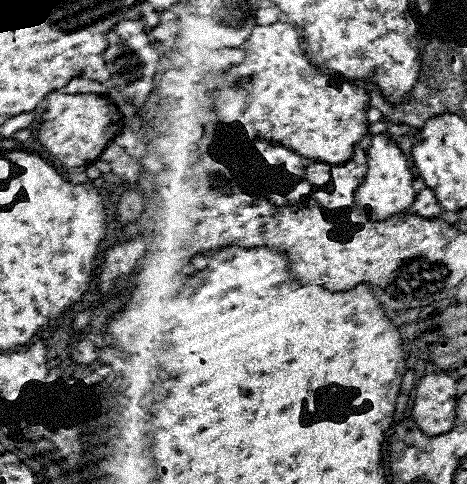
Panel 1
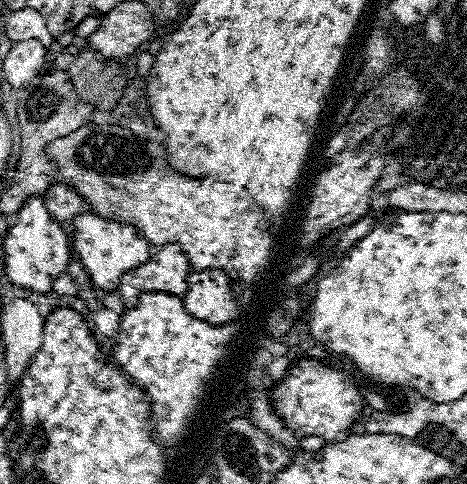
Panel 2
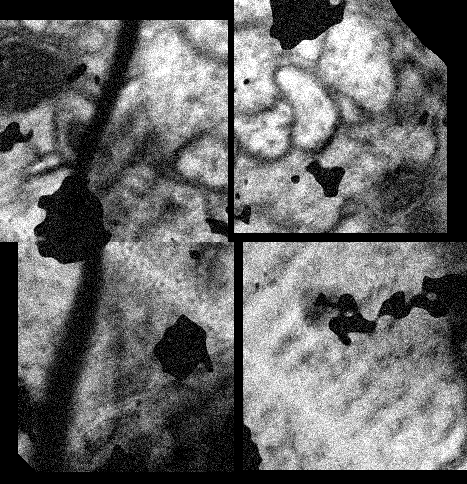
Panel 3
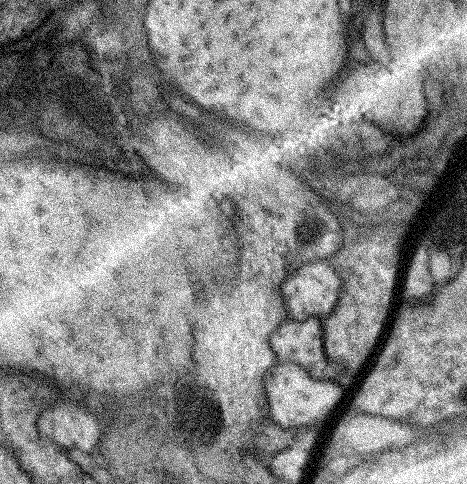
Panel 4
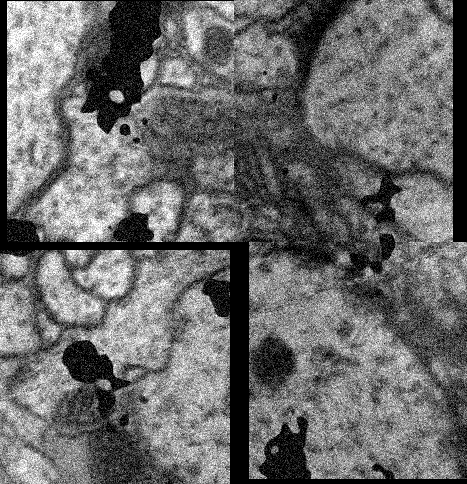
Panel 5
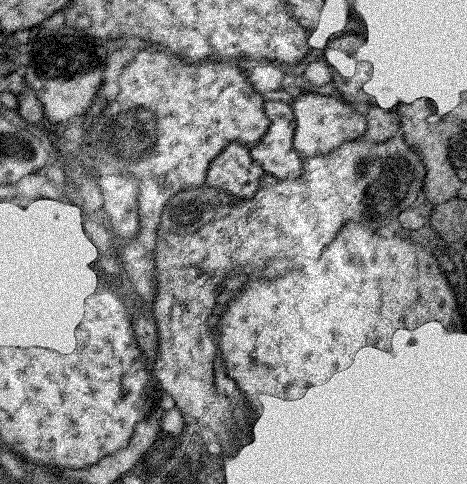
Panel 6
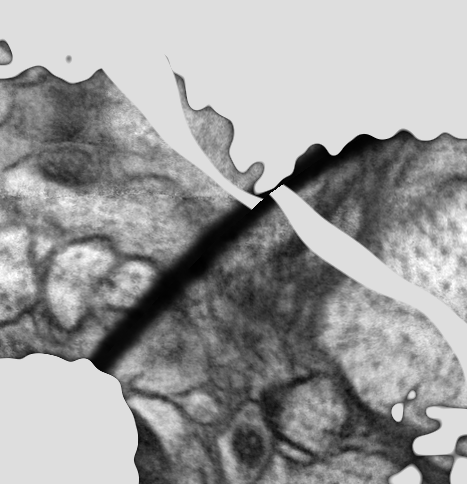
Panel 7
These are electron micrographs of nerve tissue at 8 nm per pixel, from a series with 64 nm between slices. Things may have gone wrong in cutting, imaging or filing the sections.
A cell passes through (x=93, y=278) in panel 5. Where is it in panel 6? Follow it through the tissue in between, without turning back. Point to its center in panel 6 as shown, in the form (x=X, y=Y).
(x=273, y=153)

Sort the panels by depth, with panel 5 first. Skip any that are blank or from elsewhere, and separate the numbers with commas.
5, 3, 7, 1, 4, 2, 6

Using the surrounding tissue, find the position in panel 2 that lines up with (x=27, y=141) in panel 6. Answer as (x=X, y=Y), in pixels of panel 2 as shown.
(x=230, y=452)

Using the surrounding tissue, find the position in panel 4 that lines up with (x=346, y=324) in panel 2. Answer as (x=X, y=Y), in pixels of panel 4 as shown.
(x=290, y=94)

